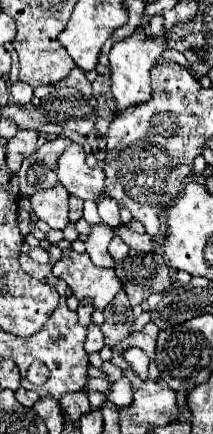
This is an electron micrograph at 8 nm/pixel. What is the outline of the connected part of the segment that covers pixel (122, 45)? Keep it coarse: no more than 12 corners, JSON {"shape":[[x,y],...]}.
{"shape":[[151,16],[109,52],[119,110],[149,100],[149,70],[167,50]]}

